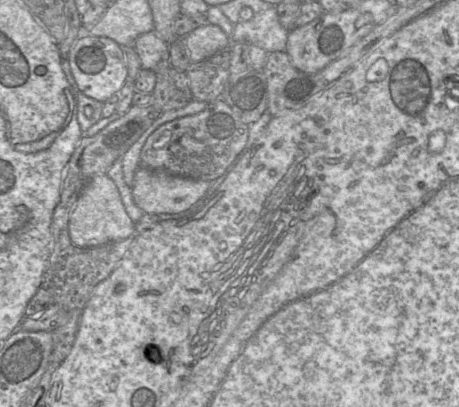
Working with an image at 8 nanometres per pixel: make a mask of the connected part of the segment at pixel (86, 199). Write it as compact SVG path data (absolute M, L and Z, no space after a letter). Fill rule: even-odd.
M107 174L92 177L82 189L71 213L69 234L78 247L101 246L135 234L135 225L126 213L117 186Z

